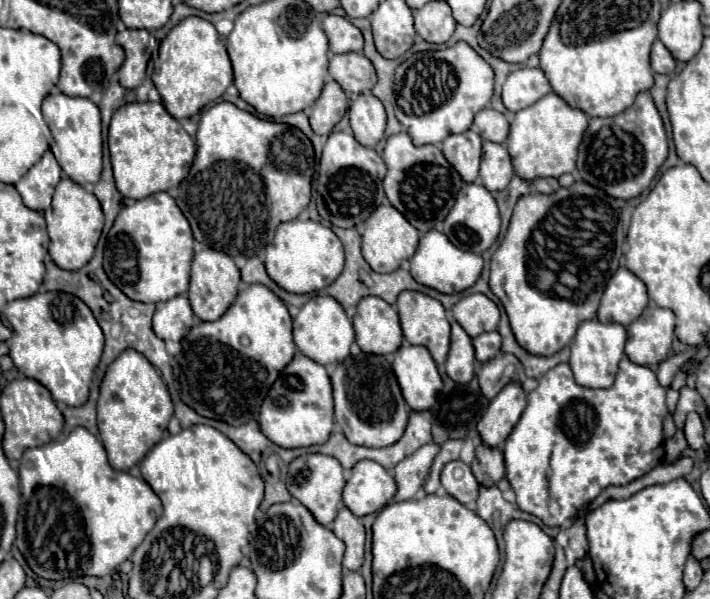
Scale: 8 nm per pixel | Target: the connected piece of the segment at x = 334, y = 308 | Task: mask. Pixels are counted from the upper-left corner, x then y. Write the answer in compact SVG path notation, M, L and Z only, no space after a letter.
M330 295L312 297L294 319L294 343L300 353L316 359L320 365L328 365L334 361L344 361L350 355L350 345L354 341L352 321L346 317L342 305Z

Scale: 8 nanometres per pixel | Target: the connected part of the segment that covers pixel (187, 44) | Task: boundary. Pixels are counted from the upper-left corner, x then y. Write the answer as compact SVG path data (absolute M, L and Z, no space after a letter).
M200 17L182 19L160 43L152 81L162 95L166 111L176 119L192 117L202 107L222 97L232 83L232 65L226 53L226 43L220 39L214 25Z

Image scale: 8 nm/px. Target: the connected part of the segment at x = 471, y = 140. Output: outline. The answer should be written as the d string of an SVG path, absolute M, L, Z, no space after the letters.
M468 129L466 133L460 133L460 135L448 135L448 139L444 139L442 143L442 151L466 183L472 183L478 179L482 139L474 129Z

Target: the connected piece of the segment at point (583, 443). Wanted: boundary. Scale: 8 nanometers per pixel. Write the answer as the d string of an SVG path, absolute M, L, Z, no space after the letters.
M622 357L614 385L596 391L578 385L568 363L552 367L540 377L540 385L528 393L528 405L504 443L506 477L516 493L518 507L540 517L544 525L562 527L606 487L628 485L652 471L664 457L662 421L668 413L664 399L666 389L658 383L656 373L650 367L632 363L628 357Z

